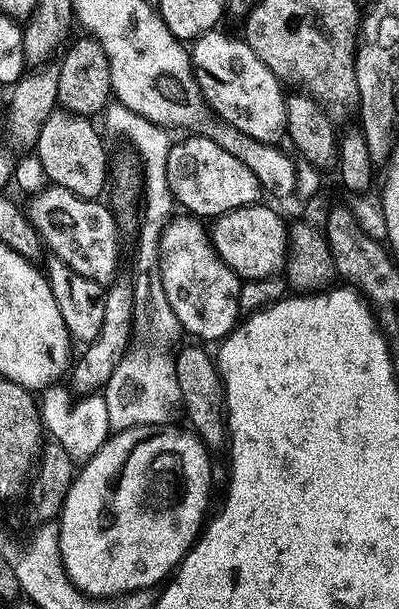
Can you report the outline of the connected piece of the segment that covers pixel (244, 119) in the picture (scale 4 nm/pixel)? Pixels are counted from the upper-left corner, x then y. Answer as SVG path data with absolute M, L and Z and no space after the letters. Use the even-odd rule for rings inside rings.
M230 38L220 44L210 44L210 54L206 54L202 46L195 47L192 60L201 74L199 85L203 97L213 109L217 108L235 131L271 144L279 143L285 137L288 116L281 81L243 39ZM254 130L258 130L258 134L254 134ZM266 130L270 130L270 134L266 134ZM274 130L278 130L278 134L274 134Z

